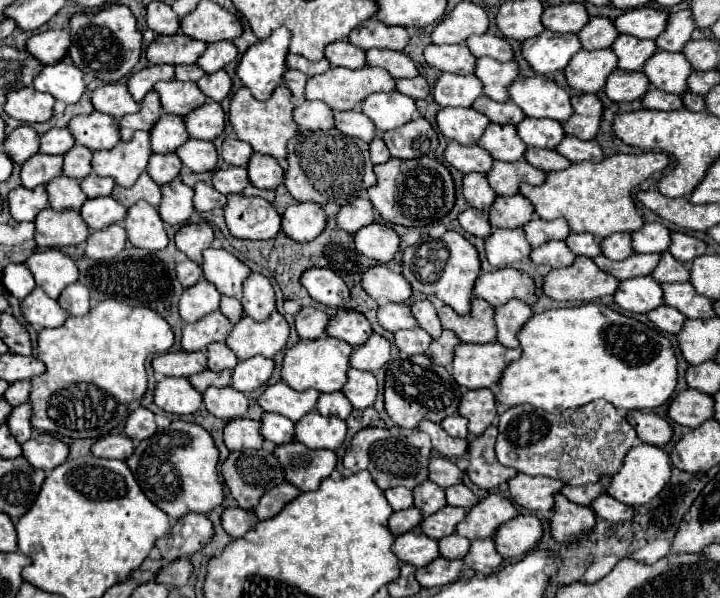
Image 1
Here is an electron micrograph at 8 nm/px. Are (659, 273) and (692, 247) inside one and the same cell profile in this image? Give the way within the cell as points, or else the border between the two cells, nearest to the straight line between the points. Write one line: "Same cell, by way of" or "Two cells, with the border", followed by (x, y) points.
Two cells, with the border (668, 251), (672, 254), (672, 257), (675, 257), (676, 259), (678, 259), (678, 261), (690, 265)

